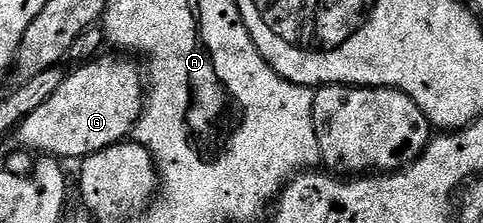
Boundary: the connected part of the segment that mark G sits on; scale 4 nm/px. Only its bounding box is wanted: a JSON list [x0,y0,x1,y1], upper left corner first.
[17,56,145,160]

